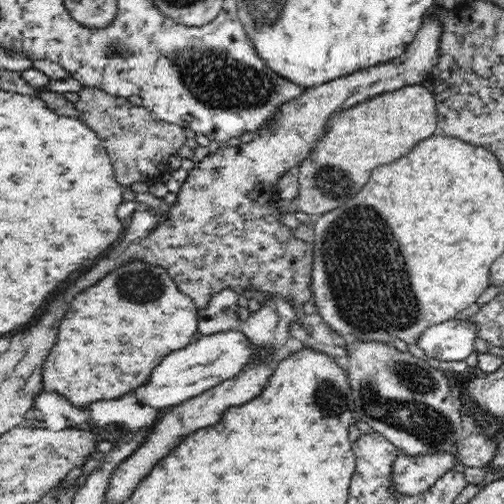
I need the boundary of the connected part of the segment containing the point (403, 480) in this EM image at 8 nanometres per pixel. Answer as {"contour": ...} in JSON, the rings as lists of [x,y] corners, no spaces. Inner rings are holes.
{"contour":[[[455,448],[454,452],[442,452],[442,454],[424,455],[400,455],[392,462],[392,483],[394,490],[398,494],[415,495],[436,484],[438,478],[442,478],[448,470],[459,468],[458,455]]]}

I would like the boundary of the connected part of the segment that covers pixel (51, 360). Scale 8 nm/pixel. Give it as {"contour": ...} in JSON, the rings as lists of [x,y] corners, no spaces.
{"contour":[[[143,260],[130,264],[72,300],[60,338],[44,363],[43,390],[62,394],[76,408],[88,408],[96,400],[116,400],[144,386],[164,356],[195,340],[199,310],[193,300],[176,290],[164,270],[144,266]]]}

